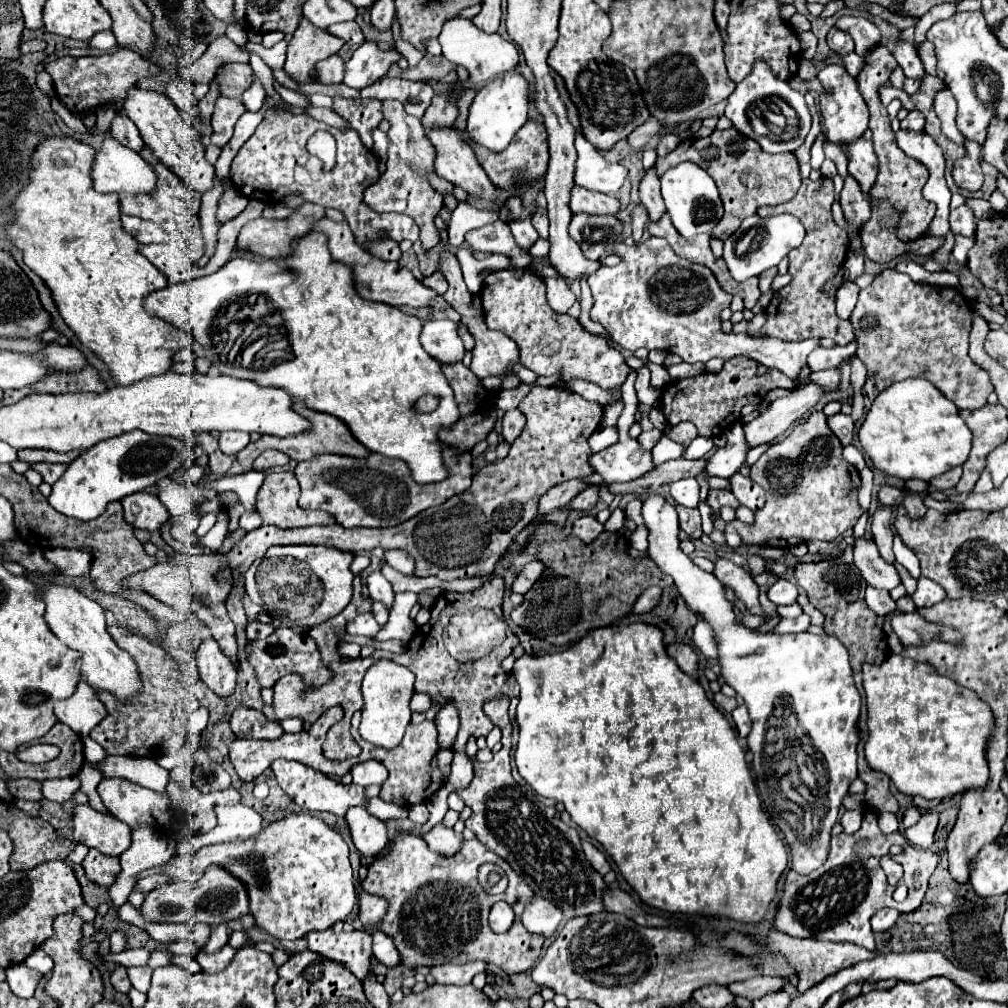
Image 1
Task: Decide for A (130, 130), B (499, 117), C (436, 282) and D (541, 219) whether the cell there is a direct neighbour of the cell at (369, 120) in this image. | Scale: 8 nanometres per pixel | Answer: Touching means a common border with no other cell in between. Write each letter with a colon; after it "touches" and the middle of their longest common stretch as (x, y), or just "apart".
A: apart
B: apart
C: apart
D: apart

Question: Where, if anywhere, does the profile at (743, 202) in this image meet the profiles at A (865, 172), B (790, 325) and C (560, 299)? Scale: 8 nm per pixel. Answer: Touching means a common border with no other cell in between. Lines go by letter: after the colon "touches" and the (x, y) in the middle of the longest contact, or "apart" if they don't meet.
A: apart
B: touches (781, 202)
C: apart

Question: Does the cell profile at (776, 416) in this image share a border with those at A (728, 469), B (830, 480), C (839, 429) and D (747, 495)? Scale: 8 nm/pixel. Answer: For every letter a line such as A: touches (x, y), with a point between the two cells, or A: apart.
A: touches (744, 437)
B: touches (803, 417)
C: apart
D: apart

